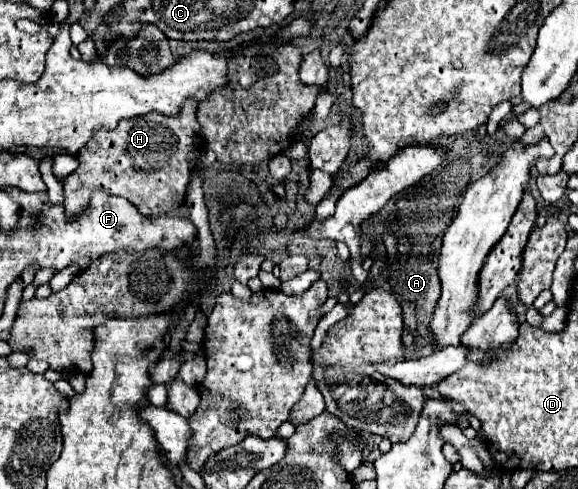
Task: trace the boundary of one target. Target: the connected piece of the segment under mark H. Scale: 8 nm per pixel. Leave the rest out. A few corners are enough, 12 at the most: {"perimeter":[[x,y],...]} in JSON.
{"perimeter":[[196,103],[96,131],[76,153],[64,207],[94,189],[142,215],[184,203],[200,147]]}

